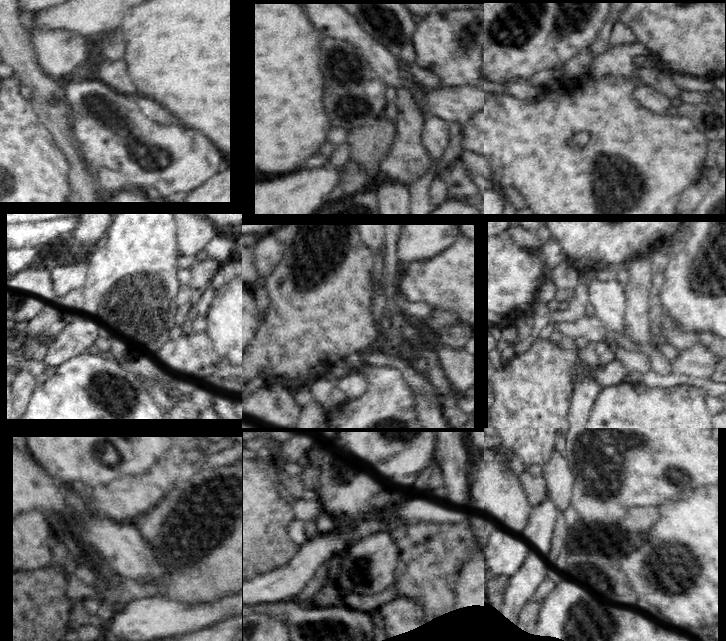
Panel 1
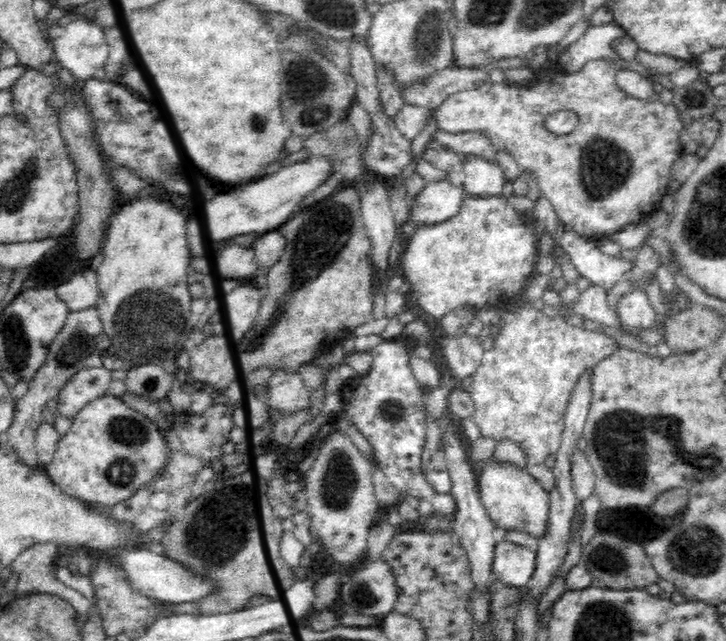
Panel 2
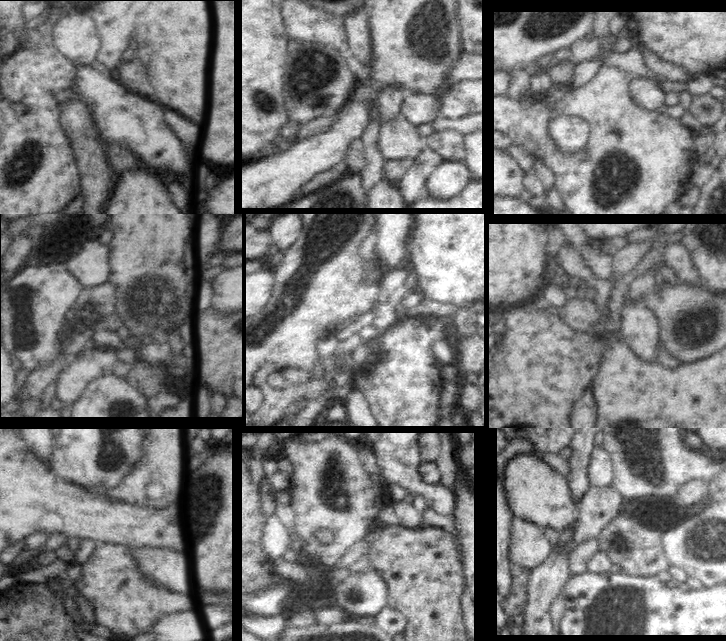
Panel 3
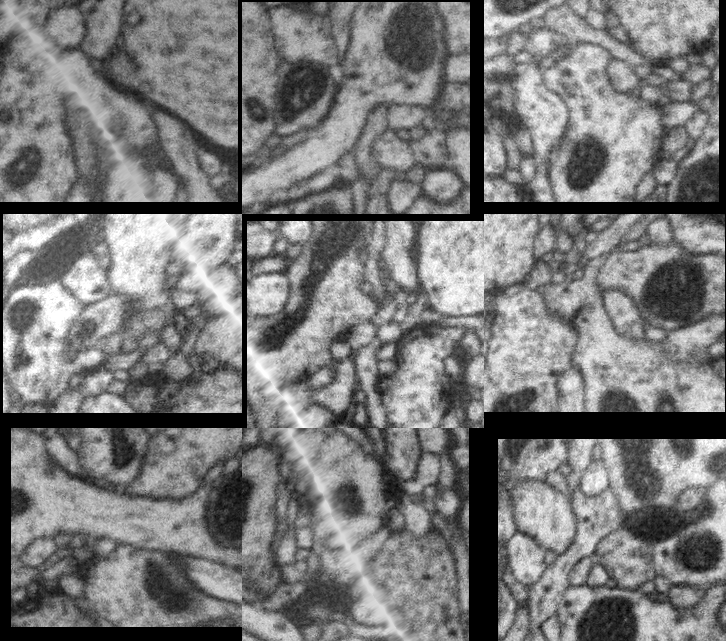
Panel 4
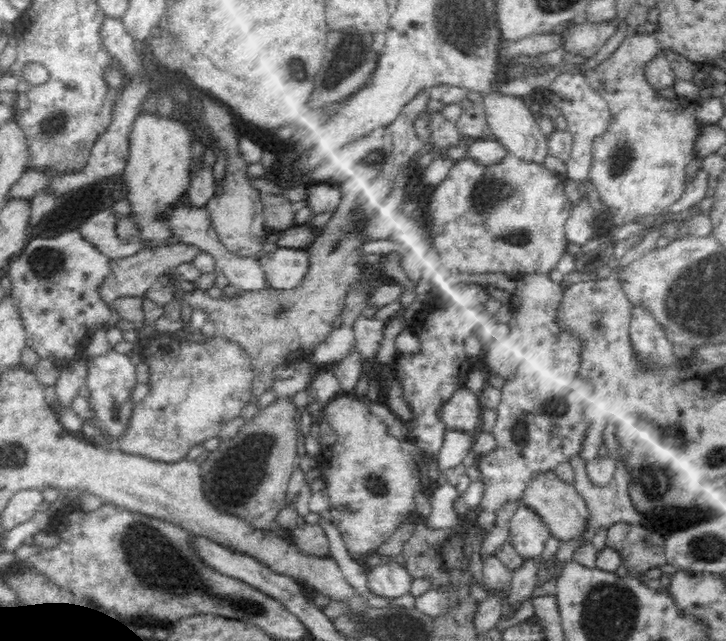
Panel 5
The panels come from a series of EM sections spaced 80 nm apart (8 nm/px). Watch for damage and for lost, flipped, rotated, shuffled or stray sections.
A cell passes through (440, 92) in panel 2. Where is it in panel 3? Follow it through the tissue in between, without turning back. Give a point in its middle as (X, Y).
(470, 67)

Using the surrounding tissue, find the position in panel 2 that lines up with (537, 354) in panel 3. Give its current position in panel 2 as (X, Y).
(527, 352)

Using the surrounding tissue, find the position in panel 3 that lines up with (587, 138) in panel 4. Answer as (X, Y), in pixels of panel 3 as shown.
(612, 159)

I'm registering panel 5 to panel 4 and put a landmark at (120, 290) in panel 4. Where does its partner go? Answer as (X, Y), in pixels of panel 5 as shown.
(135, 252)

